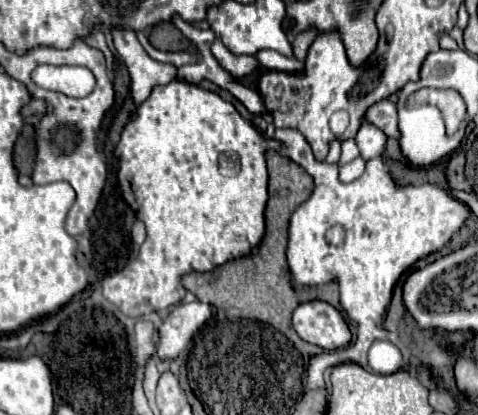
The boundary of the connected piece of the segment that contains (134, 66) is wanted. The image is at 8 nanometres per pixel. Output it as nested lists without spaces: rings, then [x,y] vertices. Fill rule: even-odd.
[[[112,30],[112,34],[114,48],[130,72],[132,100],[136,106],[140,106],[150,96],[154,86],[168,84],[176,78],[176,68],[172,64],[152,60],[132,30]]]

